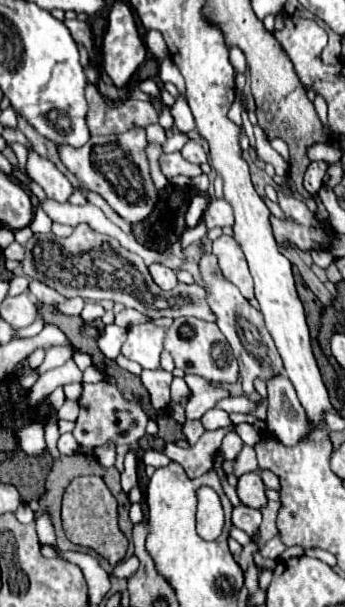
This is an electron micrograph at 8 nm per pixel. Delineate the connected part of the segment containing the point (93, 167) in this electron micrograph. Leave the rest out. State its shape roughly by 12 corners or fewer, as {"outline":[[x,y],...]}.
{"outline":[[145,130],[57,146],[67,170],[129,224],[157,202]]}

